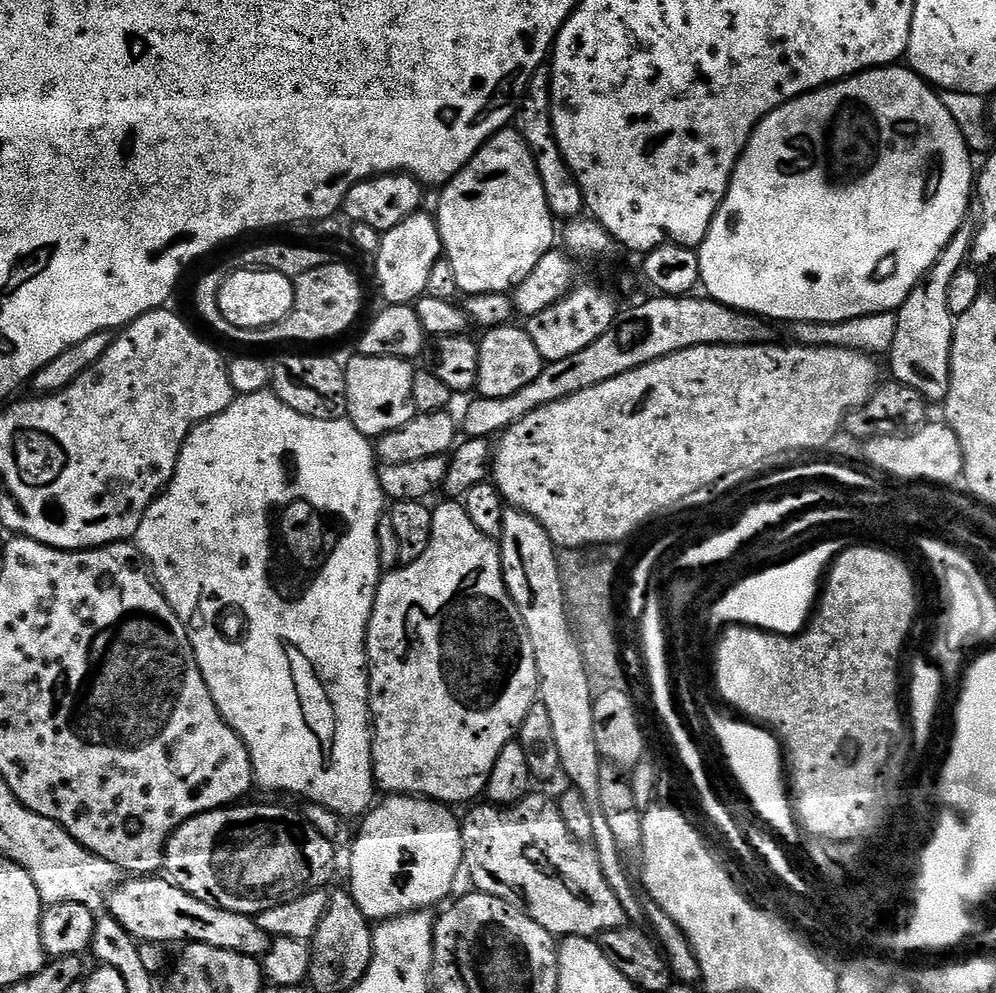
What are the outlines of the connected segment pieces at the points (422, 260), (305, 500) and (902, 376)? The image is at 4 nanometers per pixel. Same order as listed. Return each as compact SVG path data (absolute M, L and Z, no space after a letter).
M427 211L415 212L410 218L398 222L389 232L380 238L380 249L374 253L376 260L376 280L380 283L380 292L384 295L383 303L412 304L426 293L426 281L434 262L442 259L444 244L440 241L440 228L435 215Z
M265 390L258 394L250 394L249 396L237 395L233 399L232 405L226 410L222 410L222 414L218 414L209 420L204 420L192 429L191 434L186 438L186 442L180 451L180 457L176 463L172 480L167 488L148 505L148 509L144 511L144 516L140 519L140 525L134 537L135 547L146 561L155 583L160 591L164 593L165 598L168 599L168 604L175 610L176 616L186 622L189 645L194 646L196 661L202 670L202 678L206 682L206 686L210 690L218 710L222 713L228 725L239 734L245 746L248 747L248 753L252 759L252 774L255 783L259 787L261 784L262 787L269 788L272 792L289 792L292 796L305 796L303 798L305 801L326 806L332 812L339 814L341 818L349 818L348 816L356 815L359 817L361 814L367 813L370 805L373 803L372 795L378 792L376 775L372 769L372 737L374 729L370 723L370 709L368 707L368 623L372 617L372 607L376 601L376 591L382 579L382 571L380 572L379 532L380 520L382 524L382 517L385 515L385 512L386 497L380 485L378 461L374 455L373 441L369 437L363 436L352 425L351 420L347 418L319 420L318 418L310 418L306 414L298 414L298 410L290 410L290 406L286 406L286 402L278 399L275 392Z
M966 218L962 226L958 226L954 238L950 238L942 254L938 254L932 269L912 287L906 302L896 312L898 331L894 333L894 346L890 353L891 379L897 384L918 390L918 394L922 394L929 402L943 402L948 393L954 327L954 317L948 305L950 278L954 278L954 274L958 274L958 270L969 263L976 225L975 219Z

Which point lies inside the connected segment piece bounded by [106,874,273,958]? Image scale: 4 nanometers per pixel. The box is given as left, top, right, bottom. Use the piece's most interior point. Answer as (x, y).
(153, 911)

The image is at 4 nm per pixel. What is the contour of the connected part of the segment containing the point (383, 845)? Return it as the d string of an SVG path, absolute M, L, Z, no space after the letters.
M407 794L384 799L388 800L377 803L363 817L364 825L352 844L350 891L369 922L392 920L407 912L443 905L464 868L461 821L458 816L456 820L449 805Z

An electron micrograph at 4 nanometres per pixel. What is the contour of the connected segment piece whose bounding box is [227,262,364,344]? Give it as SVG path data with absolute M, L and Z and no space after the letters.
M329 262L306 274L295 277L294 306L282 322L265 328L227 329L232 340L245 340L248 344L280 344L283 340L328 340L340 336L360 316L360 303L364 292L360 280L344 264Z

